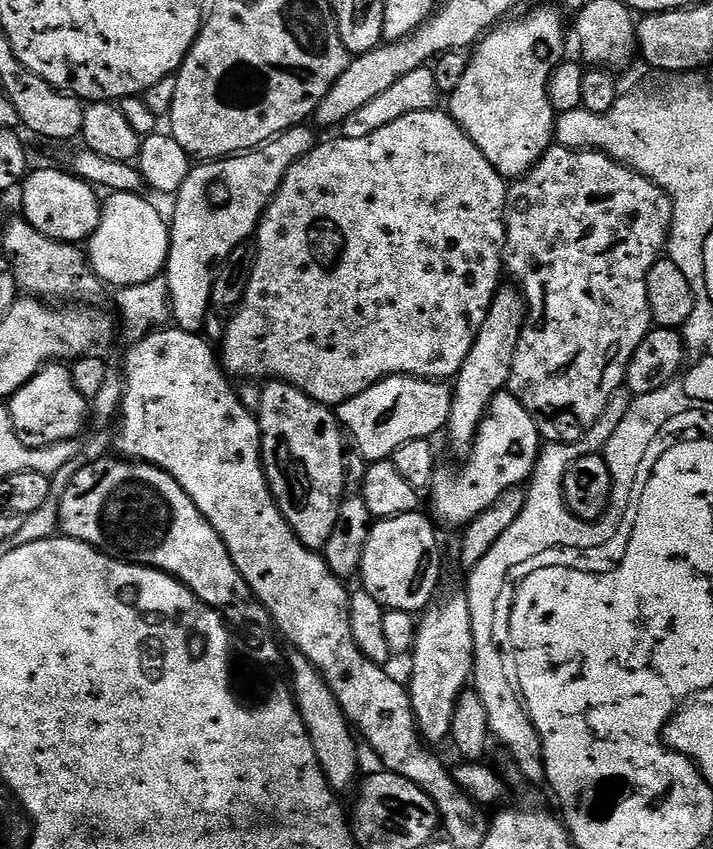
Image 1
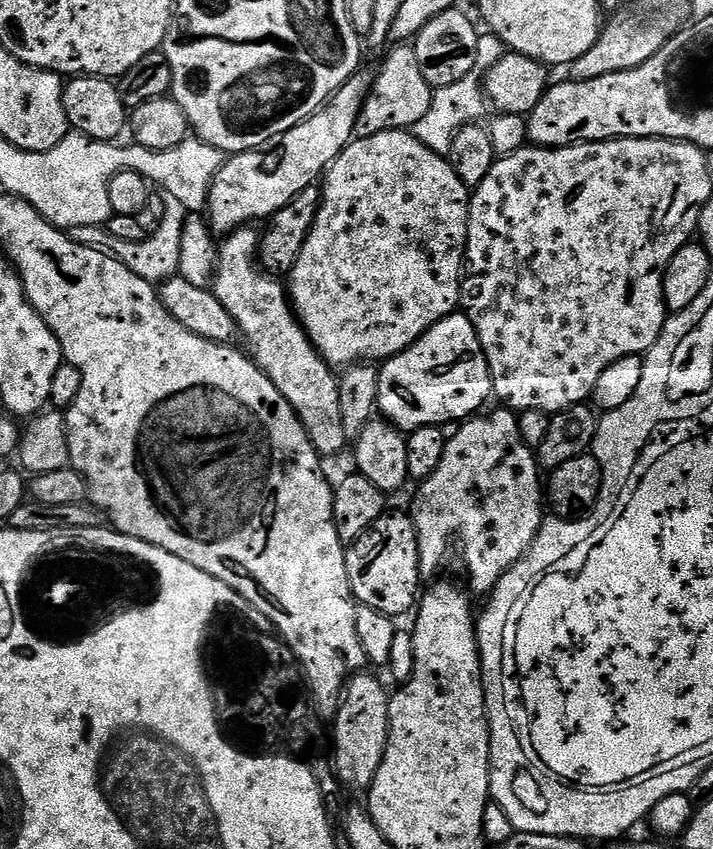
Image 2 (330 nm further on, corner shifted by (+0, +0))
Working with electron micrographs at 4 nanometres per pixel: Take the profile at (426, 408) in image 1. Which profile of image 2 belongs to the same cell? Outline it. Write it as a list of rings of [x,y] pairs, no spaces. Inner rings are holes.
[[[453,314],[435,324],[418,342],[414,342],[405,352],[383,361],[378,382],[378,412],[389,424],[407,434],[422,426],[448,426],[451,420],[463,422],[479,413],[484,403],[493,399],[492,375],[482,342],[476,327],[466,314]]]

